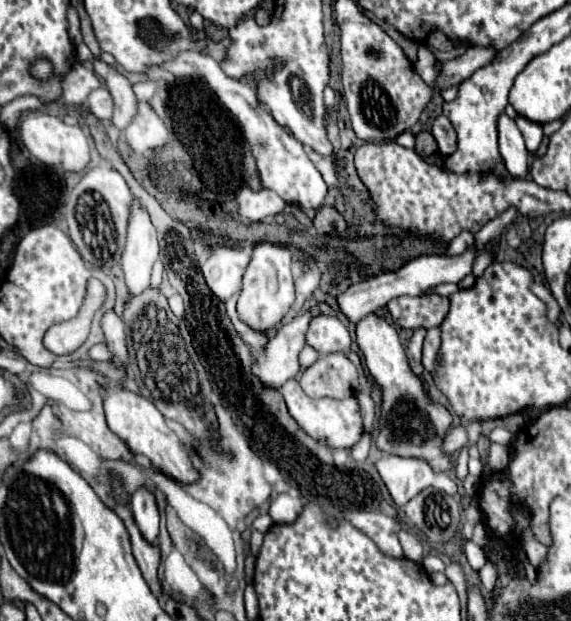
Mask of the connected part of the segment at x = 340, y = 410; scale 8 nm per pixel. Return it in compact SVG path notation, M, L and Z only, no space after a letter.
M289 379L281 387L281 395L287 403L287 409L289 409L291 417L315 441L323 441L327 447L349 449L361 439L361 435L363 435L363 417L361 417L359 403L357 403L355 397L349 397L349 399L313 399L313 397L307 397L303 393L301 385L295 379Z

